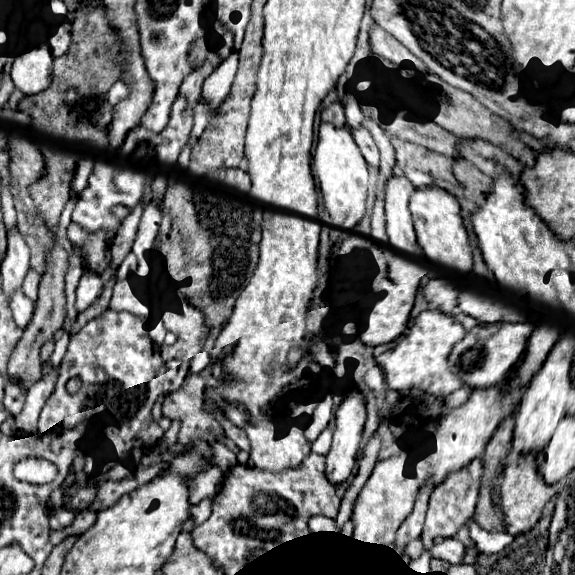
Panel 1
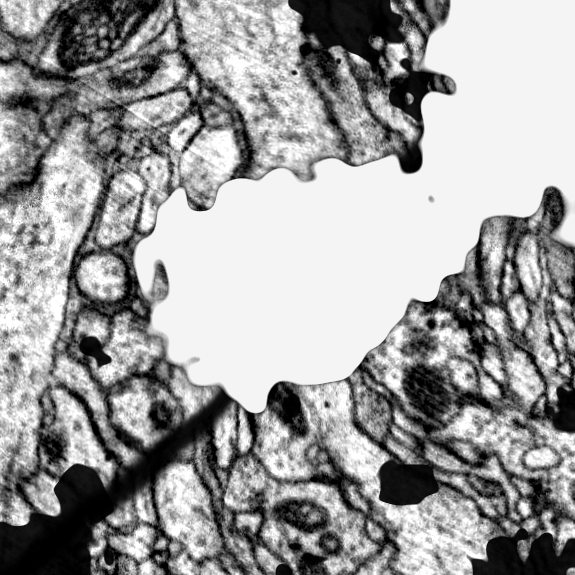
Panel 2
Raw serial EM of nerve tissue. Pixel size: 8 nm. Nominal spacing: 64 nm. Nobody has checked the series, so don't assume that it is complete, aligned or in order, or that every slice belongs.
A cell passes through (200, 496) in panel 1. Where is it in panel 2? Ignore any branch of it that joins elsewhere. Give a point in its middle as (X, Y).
(349, 490)

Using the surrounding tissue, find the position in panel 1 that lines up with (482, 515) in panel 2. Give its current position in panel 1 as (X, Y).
(97, 521)

